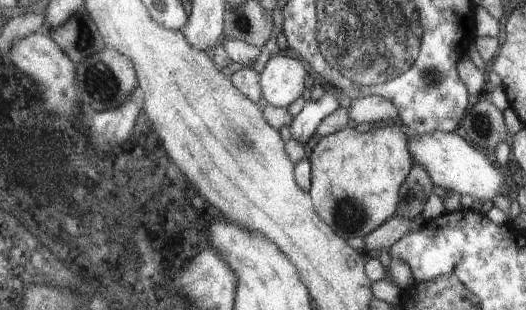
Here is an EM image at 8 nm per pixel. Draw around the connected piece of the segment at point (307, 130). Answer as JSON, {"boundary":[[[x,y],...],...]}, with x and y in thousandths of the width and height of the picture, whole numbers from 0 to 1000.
{"boundary":[[[639,290],[616,297],[605,326],[582,316],[574,358],[561,371],[561,384],[549,403],[553,442],[576,471],[584,474],[586,455],[601,429],[601,413],[616,377],[639,358],[646,345],[646,306]]]}

